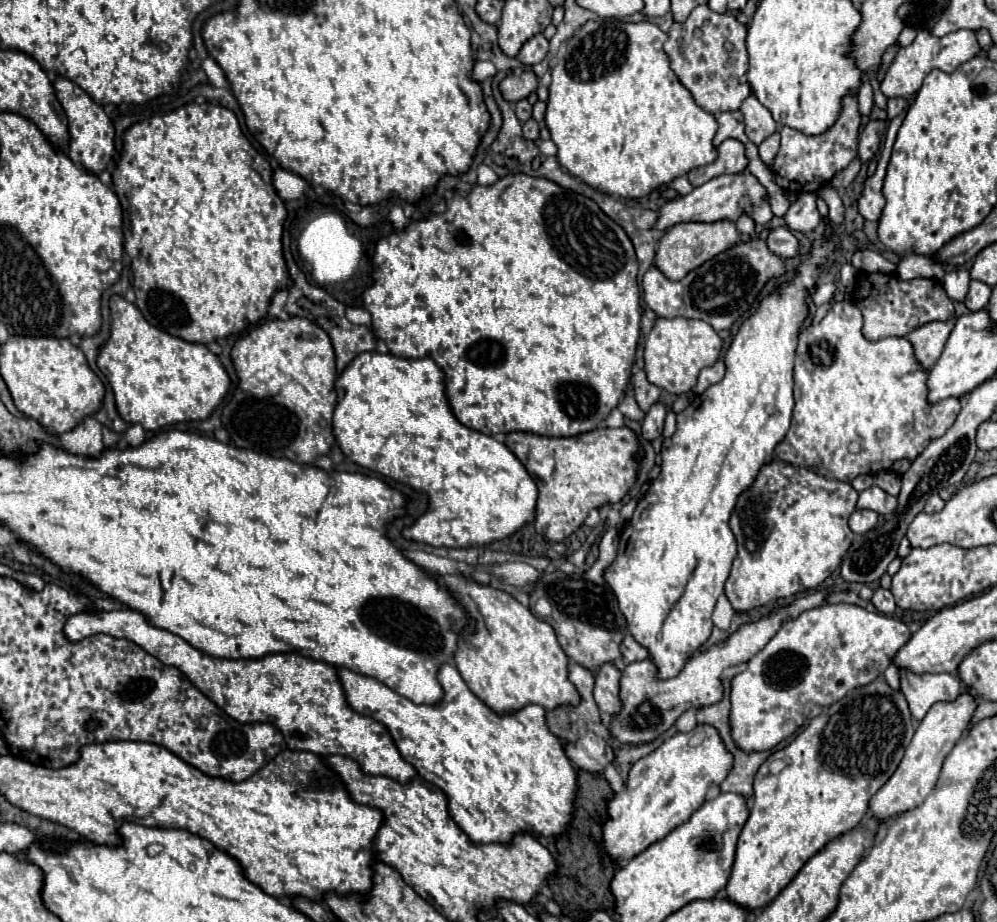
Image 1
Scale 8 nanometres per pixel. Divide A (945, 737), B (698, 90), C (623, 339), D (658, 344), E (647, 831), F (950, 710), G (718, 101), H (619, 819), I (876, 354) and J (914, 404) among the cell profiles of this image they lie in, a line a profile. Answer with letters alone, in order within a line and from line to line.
A F
B G
C
D
E H
I J

